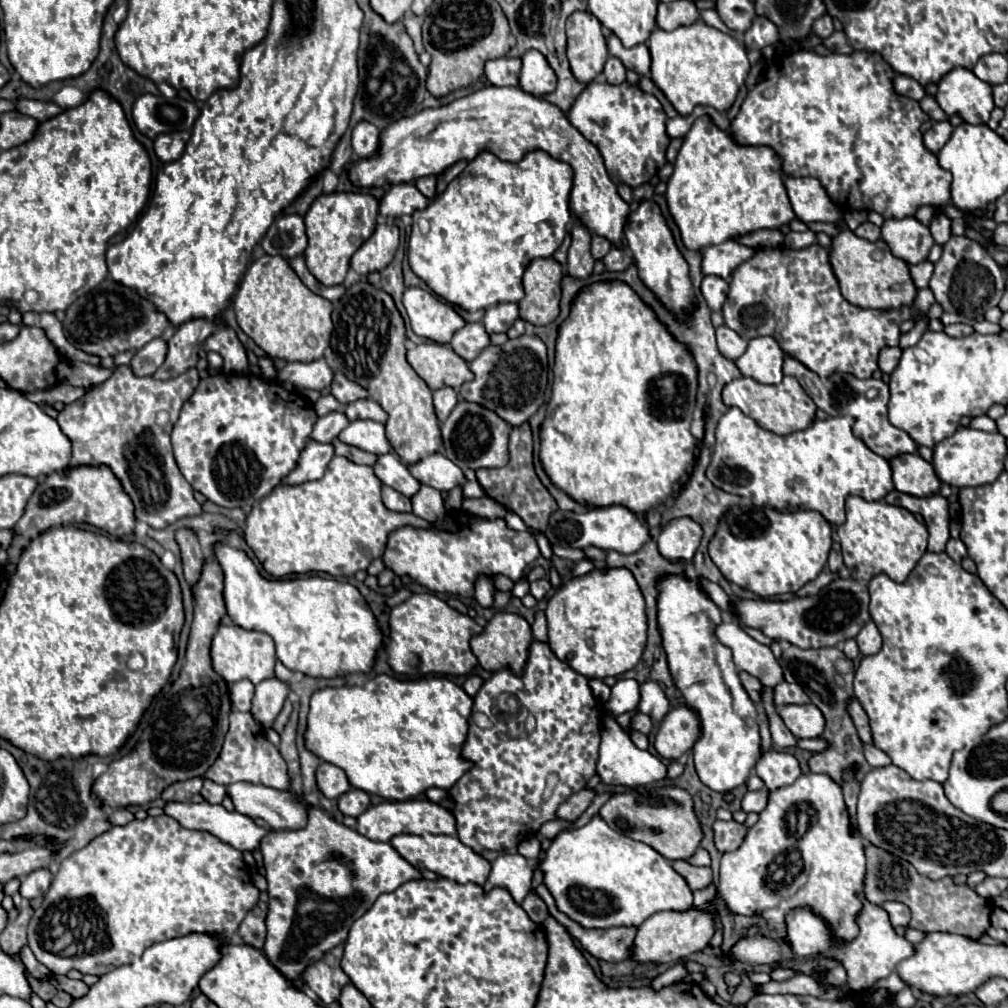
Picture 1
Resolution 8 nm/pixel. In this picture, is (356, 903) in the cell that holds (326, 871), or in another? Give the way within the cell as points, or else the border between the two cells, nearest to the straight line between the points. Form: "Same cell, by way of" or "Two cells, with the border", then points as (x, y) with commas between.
Same cell, by way of (334, 884)

